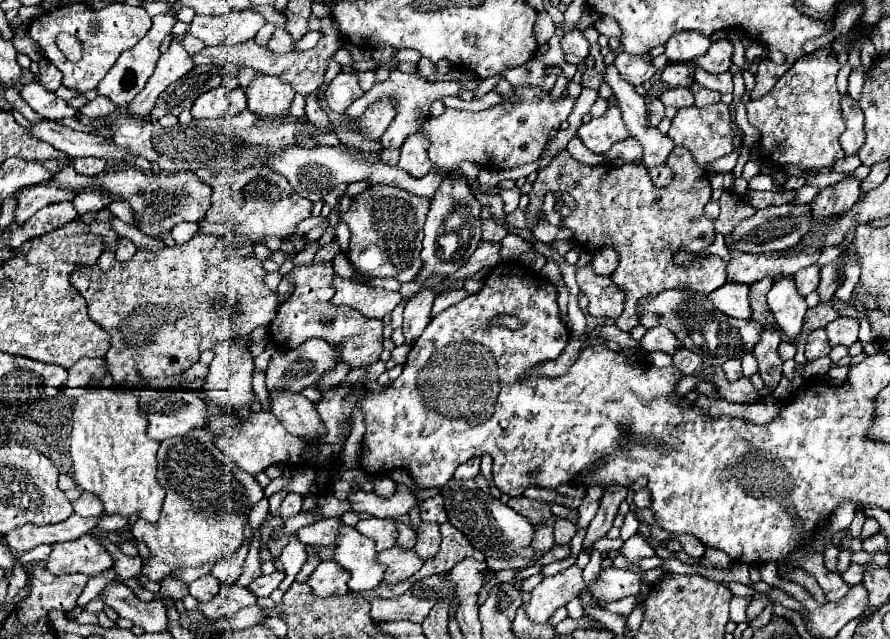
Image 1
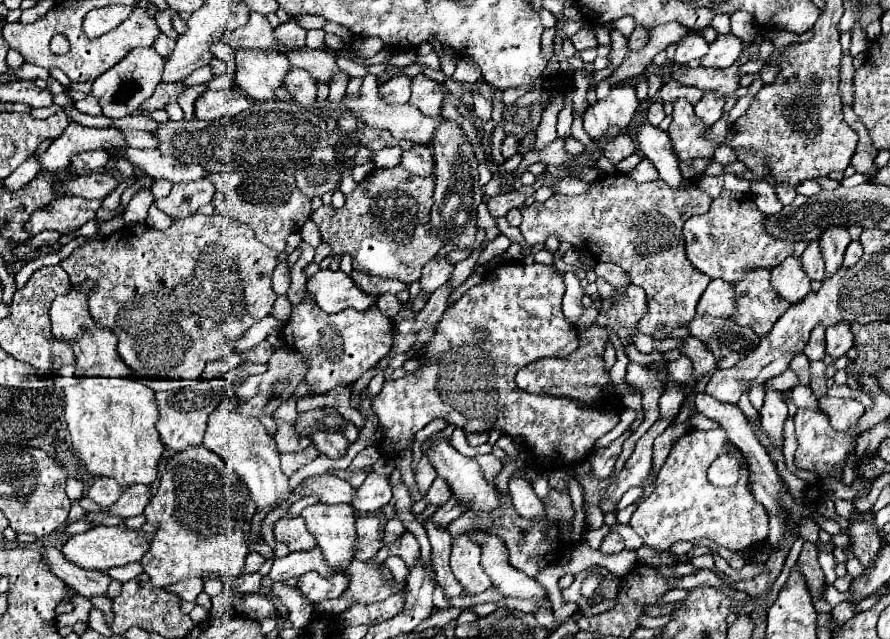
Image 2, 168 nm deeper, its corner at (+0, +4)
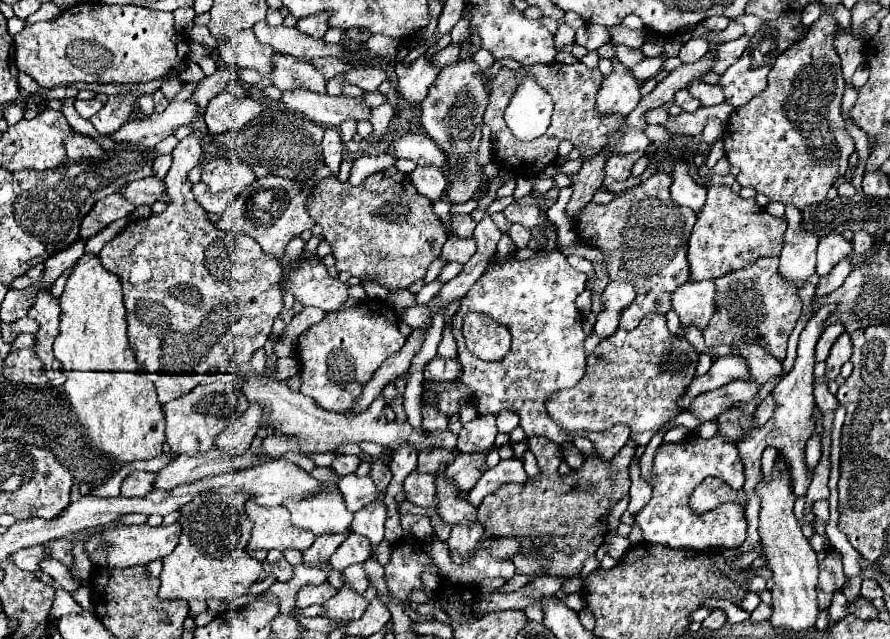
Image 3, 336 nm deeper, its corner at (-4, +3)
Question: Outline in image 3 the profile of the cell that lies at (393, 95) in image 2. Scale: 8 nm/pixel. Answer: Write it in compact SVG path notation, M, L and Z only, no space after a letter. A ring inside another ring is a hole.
M424 53L416 61L412 61L408 67L404 67L402 61L396 61L396 75L398 75L398 93L408 103L422 103L422 99L428 93L428 87L438 77L438 69L430 63L432 55Z

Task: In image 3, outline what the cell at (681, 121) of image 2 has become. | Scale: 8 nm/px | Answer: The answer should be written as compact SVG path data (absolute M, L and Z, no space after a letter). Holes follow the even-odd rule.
M682 89L682 91L678 91L678 93L674 95L674 103L680 105L680 107L682 107L684 111L688 111L688 113L692 113L692 111L696 111L696 109L700 107L698 99L694 99L686 89Z

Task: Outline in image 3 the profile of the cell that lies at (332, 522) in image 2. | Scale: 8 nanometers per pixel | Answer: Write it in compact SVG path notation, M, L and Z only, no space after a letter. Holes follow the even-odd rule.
M324 481L322 487L330 487L330 491L318 491L318 495L306 495L306 499L282 501L282 505L292 513L292 523L300 529L312 531L316 537L348 531L354 515L344 505L338 481Z

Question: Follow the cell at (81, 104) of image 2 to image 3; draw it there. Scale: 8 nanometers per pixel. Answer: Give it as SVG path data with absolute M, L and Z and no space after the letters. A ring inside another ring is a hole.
M76 99L74 107L76 107L76 111L78 111L78 115L80 115L80 117L90 119L94 113L98 113L98 111L100 111L102 103L100 103L98 99L90 99L90 101L80 101L80 99Z

